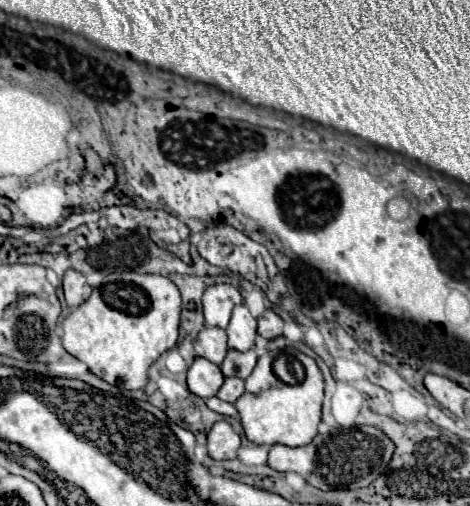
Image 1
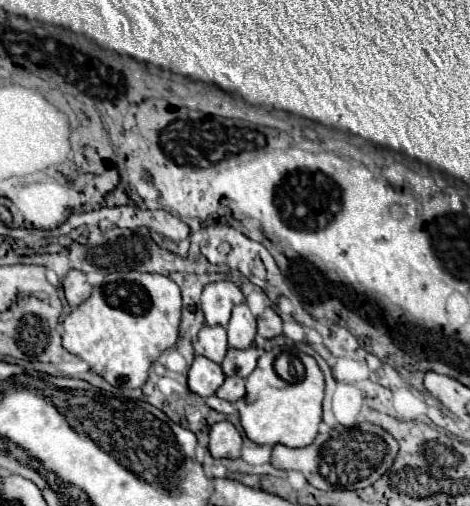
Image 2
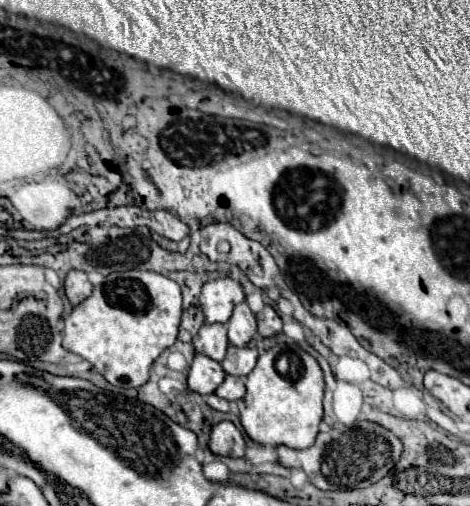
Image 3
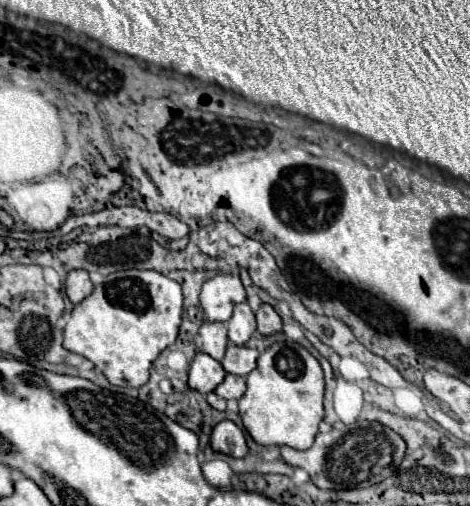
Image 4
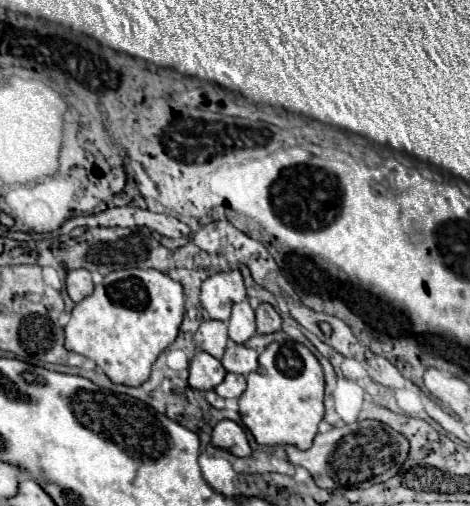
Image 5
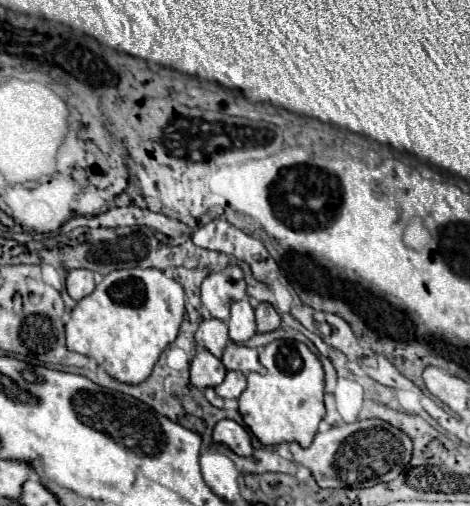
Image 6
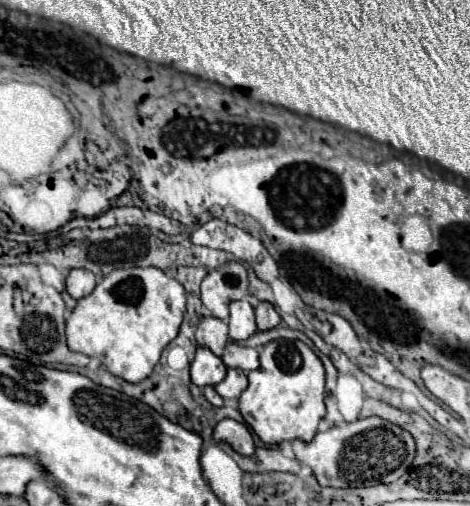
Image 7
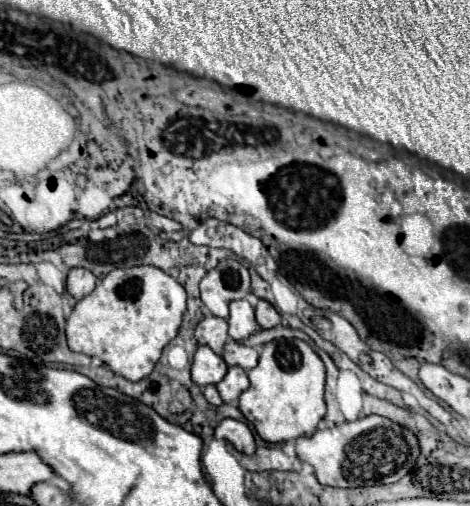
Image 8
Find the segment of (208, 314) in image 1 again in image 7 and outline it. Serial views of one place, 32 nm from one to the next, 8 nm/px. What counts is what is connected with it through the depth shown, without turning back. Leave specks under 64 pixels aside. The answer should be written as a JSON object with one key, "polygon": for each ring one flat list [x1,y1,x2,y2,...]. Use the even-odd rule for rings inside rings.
{"polygon":[[228,262,220,270,208,272,202,280,202,304,212,316,228,320,228,306,248,294,248,276,242,264]]}

